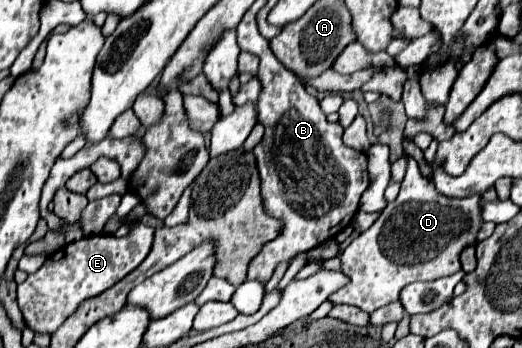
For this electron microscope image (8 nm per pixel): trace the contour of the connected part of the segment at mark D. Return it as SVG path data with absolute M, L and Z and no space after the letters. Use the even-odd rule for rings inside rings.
M407 156L407 172L401 182L401 192L399 196L387 204L387 208L379 214L375 224L361 232L339 256L341 258L341 272L349 278L349 282L337 290L335 294L329 296L331 304L349 304L357 306L359 310L365 310L371 314L373 310L387 306L395 300L399 300L399 292L403 286L423 280L437 280L443 276L451 276L461 270L459 254L467 244L475 242L475 236L481 228L481 196L467 196L467 198L447 198L437 188L433 182L421 176L417 162Z

